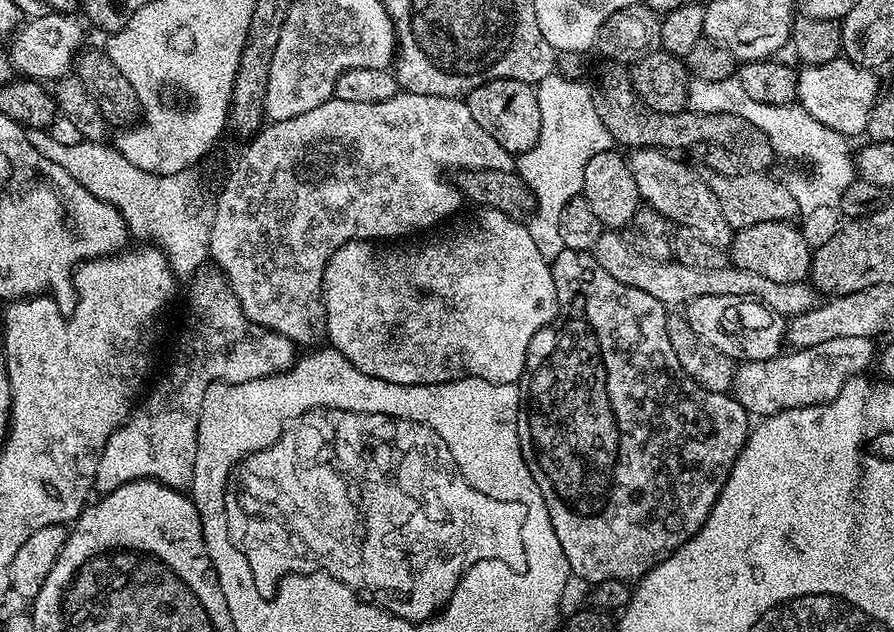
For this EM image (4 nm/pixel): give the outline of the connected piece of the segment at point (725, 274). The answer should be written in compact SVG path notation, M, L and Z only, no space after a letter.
M604 230L590 252L595 256L598 266L602 266L606 274L610 274L610 278L618 278L618 282L626 286L634 286L634 290L651 294L666 306L673 306L672 304L687 306L693 300L711 296L743 296L760 301L771 312L791 318L815 308L818 303L818 293L808 282L798 284L773 282L771 278L762 278L762 274L754 274L751 270L731 266L718 270L694 270L694 266L647 260L640 254L636 254L627 244L625 237L616 230Z

